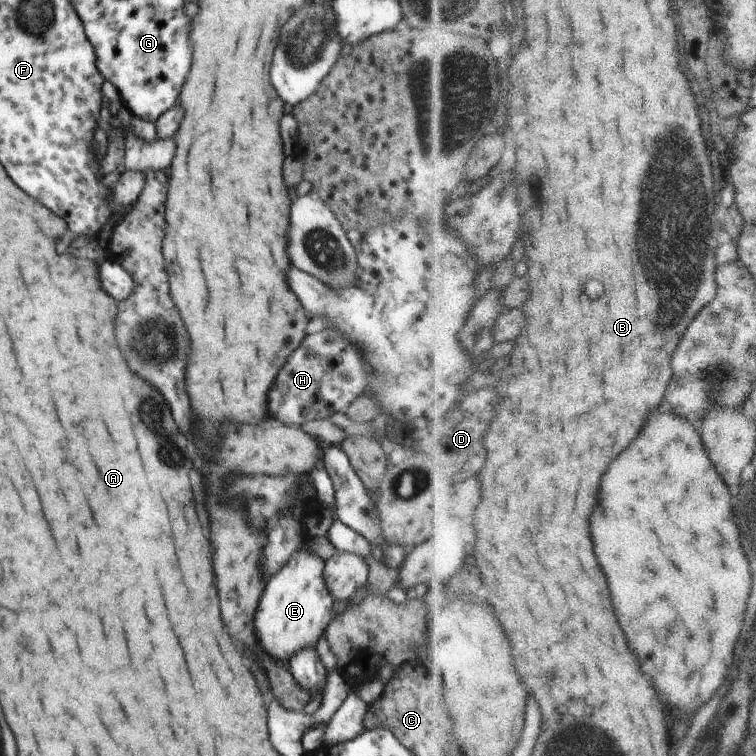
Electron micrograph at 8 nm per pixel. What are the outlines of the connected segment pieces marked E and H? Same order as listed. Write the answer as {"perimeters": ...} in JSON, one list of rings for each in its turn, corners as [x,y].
{"perimeters":[[[[301,545],[270,578],[254,616],[254,630],[258,644],[274,660],[288,665],[298,650],[315,646],[332,621],[335,599],[324,582],[325,561],[313,548],[308,552],[307,547]]],[[[324,328],[307,335],[298,350],[282,366],[274,386],[270,388],[268,412],[282,424],[302,427],[306,422],[329,418],[336,412],[346,413],[349,406],[362,395],[370,366],[362,352],[346,342],[338,332]]]]}

